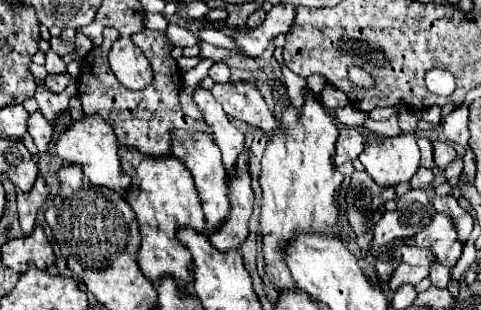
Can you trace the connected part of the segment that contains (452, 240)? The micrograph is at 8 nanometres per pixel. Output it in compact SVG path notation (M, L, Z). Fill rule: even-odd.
M439 212L435 213L431 224L423 232L403 242L419 246L419 248L429 248L435 260L449 268L455 266L465 245L458 237L452 219Z

